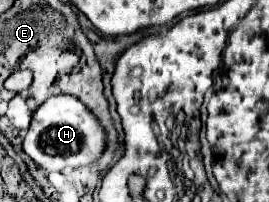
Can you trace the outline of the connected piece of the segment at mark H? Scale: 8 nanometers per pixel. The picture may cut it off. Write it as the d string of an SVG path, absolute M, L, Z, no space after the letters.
M57 94L45 100L33 114L29 132L23 138L23 150L47 172L81 168L97 162L107 148L107 132L99 118L77 96Z

